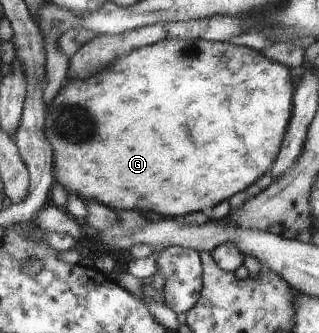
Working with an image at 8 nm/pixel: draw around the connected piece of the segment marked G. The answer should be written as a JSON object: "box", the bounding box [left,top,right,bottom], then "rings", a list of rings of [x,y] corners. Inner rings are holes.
{"box":[44,39,296,217],"rings":[[[165,39],[142,48],[134,49],[133,52],[127,55],[121,56],[107,71],[96,73],[94,76],[89,76],[86,80],[71,80],[63,82],[57,95],[52,99],[52,102],[48,105],[47,115],[44,125],[44,130],[47,139],[52,143],[55,155],[54,171],[56,174],[56,183],[59,182],[63,187],[66,187],[69,193],[76,195],[83,195],[85,202],[87,199],[91,201],[99,201],[107,207],[113,207],[113,209],[141,209],[145,213],[158,213],[164,217],[179,217],[193,213],[193,211],[208,212],[212,207],[215,207],[221,201],[225,199],[231,199],[236,193],[245,191],[250,185],[253,185],[259,178],[262,178],[269,172],[274,161],[278,159],[279,152],[282,148],[284,137],[286,136],[287,126],[290,124],[291,116],[294,113],[294,95],[296,92],[295,79],[293,79],[292,68],[285,67],[281,63],[271,61],[269,57],[265,57],[262,52],[251,49],[245,46],[236,46],[231,42],[214,42],[211,40],[202,39]],[[191,117],[193,117],[193,149],[191,149]]]}

